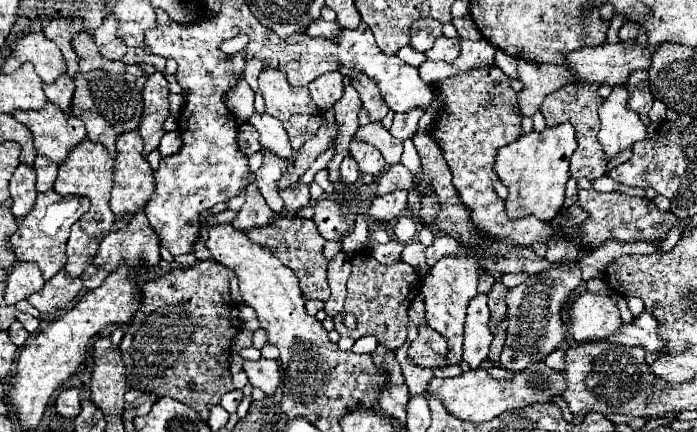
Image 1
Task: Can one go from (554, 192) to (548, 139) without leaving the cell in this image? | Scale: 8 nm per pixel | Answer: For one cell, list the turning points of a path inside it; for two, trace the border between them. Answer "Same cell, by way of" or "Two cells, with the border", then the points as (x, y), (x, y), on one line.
Same cell, by way of (548, 193)

